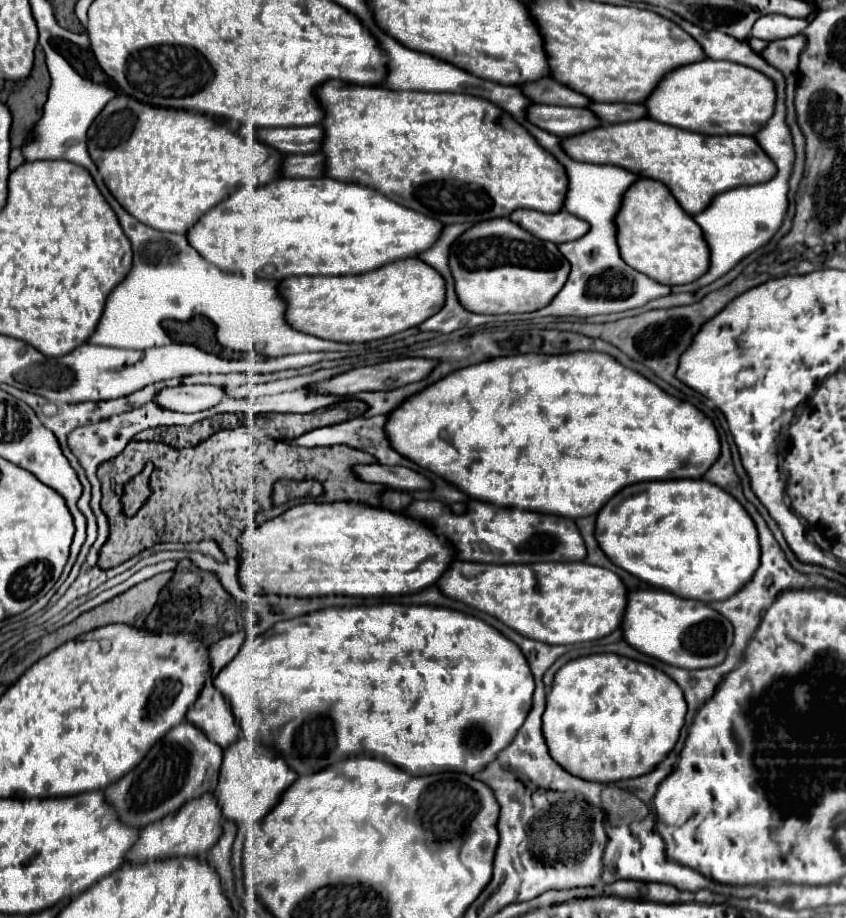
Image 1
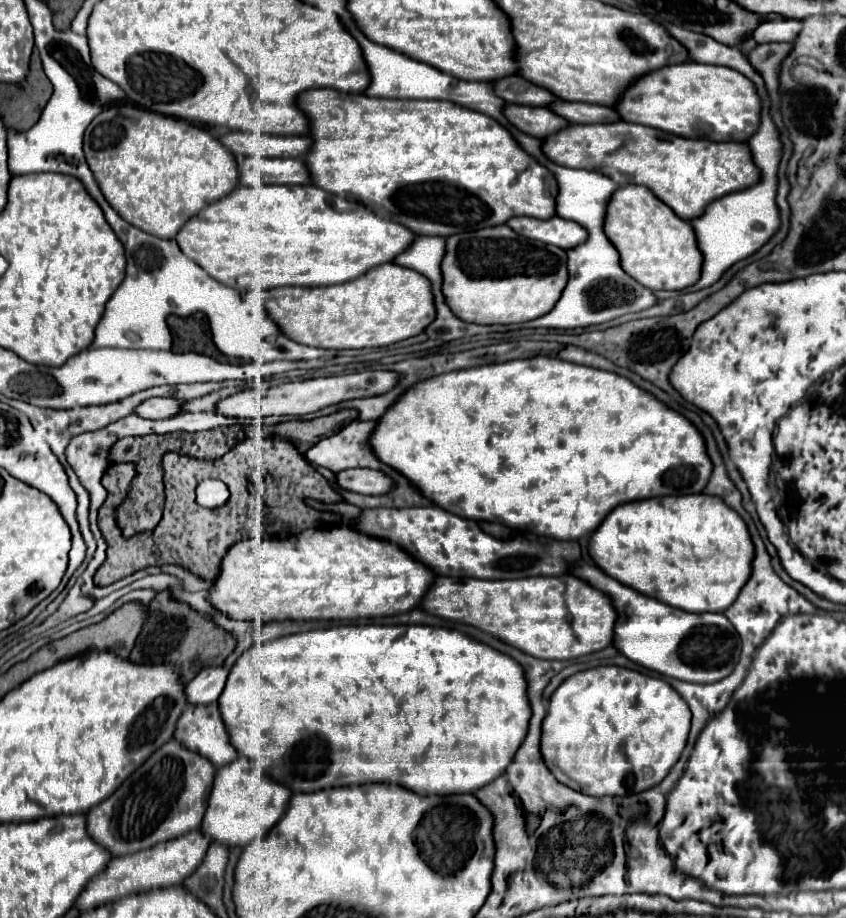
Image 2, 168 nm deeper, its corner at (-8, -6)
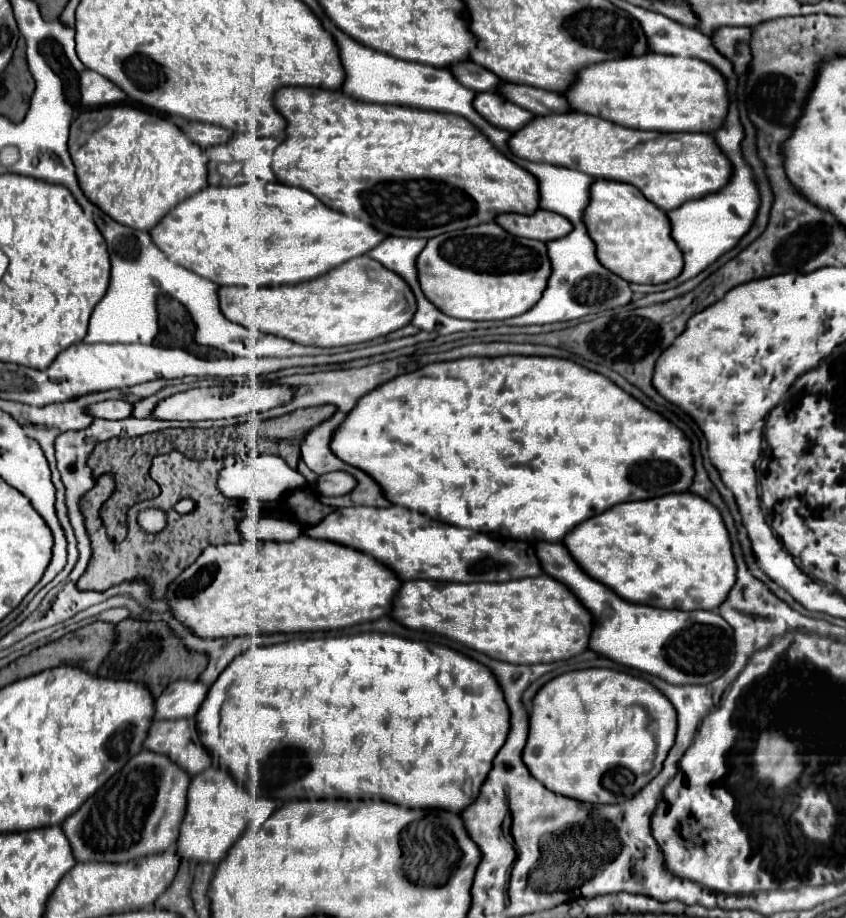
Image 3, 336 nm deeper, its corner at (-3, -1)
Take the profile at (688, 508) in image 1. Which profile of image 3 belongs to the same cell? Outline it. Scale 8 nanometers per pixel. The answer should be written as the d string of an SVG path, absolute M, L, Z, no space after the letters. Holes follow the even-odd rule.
M693 492L615 504L615 508L575 526L565 536L563 544L589 576L603 582L629 602L677 610L715 610L735 584L735 558L721 512Z

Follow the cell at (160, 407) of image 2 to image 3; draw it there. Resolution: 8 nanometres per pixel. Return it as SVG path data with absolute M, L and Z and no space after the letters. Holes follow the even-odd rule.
M107 400L101 404L89 406L89 414L95 418L107 418L107 420L119 420L129 418L133 412L133 404L127 400Z

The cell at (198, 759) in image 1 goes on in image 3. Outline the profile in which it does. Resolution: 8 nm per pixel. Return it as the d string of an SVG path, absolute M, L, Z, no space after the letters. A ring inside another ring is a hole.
M141 750L63 822L75 858L79 862L129 862L173 848L187 808L189 784L191 776L181 766L171 764L167 756Z

